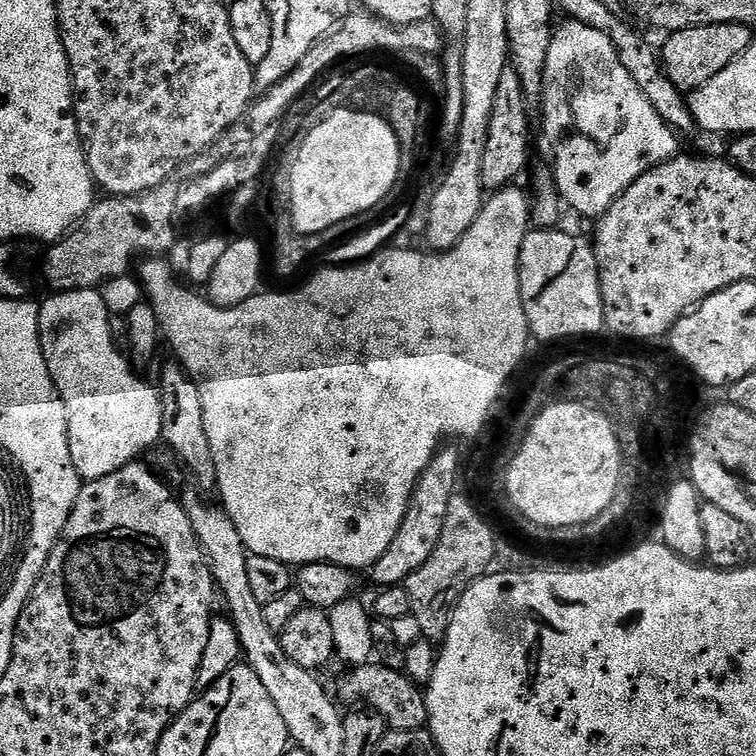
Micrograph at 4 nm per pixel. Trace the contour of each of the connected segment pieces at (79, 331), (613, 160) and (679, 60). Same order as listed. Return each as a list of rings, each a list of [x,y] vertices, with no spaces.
[[[91,288],[49,297],[40,308],[40,354],[66,406],[70,458],[81,481],[106,478],[161,443],[160,393],[136,377],[129,357],[116,348],[103,291]]]
[[[565,19],[564,25],[557,27],[553,31],[550,38],[550,50],[546,54],[546,70],[544,71],[544,95],[542,97],[542,109],[544,108],[544,136],[548,139],[548,148],[552,151],[552,161],[550,167],[553,176],[556,177],[556,188],[560,192],[561,201],[565,205],[568,204],[580,216],[593,216],[599,218],[606,214],[606,210],[610,210],[610,206],[618,197],[627,190],[628,187],[638,178],[642,178],[642,174],[646,174],[649,168],[665,164],[667,160],[677,155],[676,140],[677,133],[672,131],[670,125],[663,120],[658,114],[658,110],[654,110],[654,106],[650,106],[646,94],[642,94],[642,90],[638,90],[634,78],[630,78],[630,73],[626,71],[626,66],[622,66],[622,62],[618,58],[618,50],[608,41],[607,36],[602,35],[598,30],[594,30],[590,26],[586,26],[577,20]]]
[[[711,24],[687,28],[681,32],[671,33],[662,48],[662,67],[664,73],[674,82],[678,91],[691,94],[701,88],[714,74],[722,74],[734,58],[738,58],[750,46],[754,38],[753,29],[741,24]]]

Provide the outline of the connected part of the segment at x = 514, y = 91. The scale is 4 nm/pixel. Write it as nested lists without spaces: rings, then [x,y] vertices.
[[[514,71],[502,74],[502,82],[498,82],[498,95],[494,97],[494,114],[490,114],[490,134],[486,138],[486,154],[482,154],[482,182],[485,189],[499,190],[507,188],[512,180],[528,164],[528,111],[530,105],[524,98],[522,82]]]

